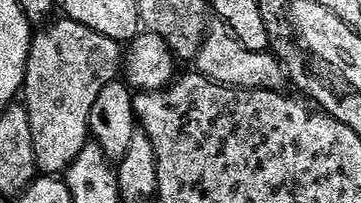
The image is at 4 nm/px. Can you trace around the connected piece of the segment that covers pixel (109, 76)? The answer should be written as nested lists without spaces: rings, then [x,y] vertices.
[[[63,16],[58,20],[52,20],[42,28],[34,31],[31,40],[31,51],[27,57],[27,67],[25,68],[25,80],[23,81],[21,98],[29,112],[29,125],[33,127],[33,152],[37,152],[37,164],[44,175],[62,175],[71,166],[73,160],[81,154],[81,148],[89,144],[89,112],[93,112],[93,103],[97,100],[97,96],[101,96],[101,88],[105,88],[105,84],[116,81],[120,77],[123,69],[124,47],[120,43],[109,40],[109,36],[101,36],[101,32],[93,32],[93,28],[85,28],[85,24],[77,24],[69,17]]]

